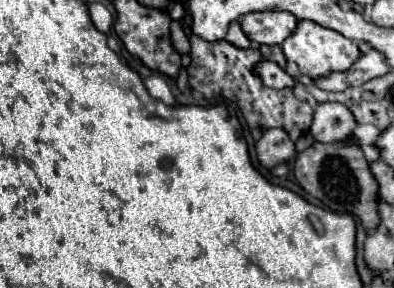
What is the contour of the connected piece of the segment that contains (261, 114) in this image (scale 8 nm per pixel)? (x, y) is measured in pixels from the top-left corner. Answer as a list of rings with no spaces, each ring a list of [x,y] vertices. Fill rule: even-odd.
[[[191,36],[191,64],[187,68],[189,72],[189,86],[193,90],[199,90],[205,98],[225,98],[225,100],[235,100],[235,104],[239,106],[239,110],[243,112],[249,128],[257,128],[261,126],[263,130],[271,128],[271,126],[281,126],[285,130],[289,130],[289,138],[295,142],[303,132],[309,130],[311,120],[313,120],[313,108],[303,102],[297,100],[291,88],[283,88],[283,90],[273,90],[263,86],[261,78],[253,72],[253,66],[257,62],[264,60],[259,50],[253,48],[237,48],[233,44],[229,44],[227,40],[219,40],[219,42],[207,42],[199,36]]]

